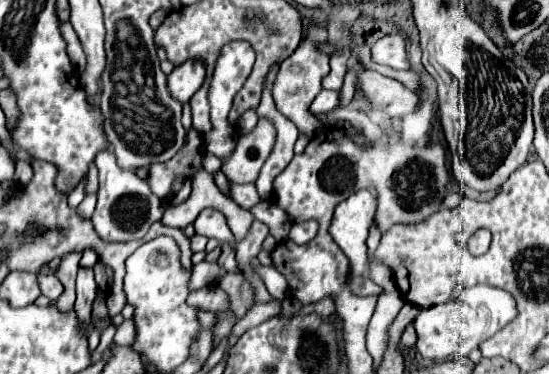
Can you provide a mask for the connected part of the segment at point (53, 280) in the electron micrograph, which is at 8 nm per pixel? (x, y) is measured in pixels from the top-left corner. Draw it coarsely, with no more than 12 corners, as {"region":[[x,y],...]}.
{"region":[[39,275],[41,293],[57,301],[63,285],[55,275]]}

